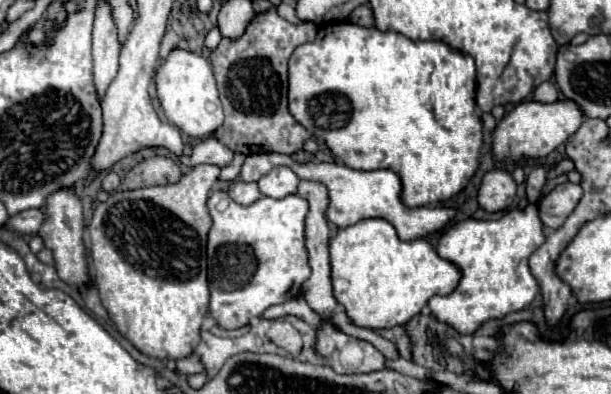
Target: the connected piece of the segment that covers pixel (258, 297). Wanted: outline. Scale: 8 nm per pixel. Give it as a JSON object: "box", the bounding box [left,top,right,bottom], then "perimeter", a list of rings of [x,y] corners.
{"box":[207,190,309,330],"perimeter":[[[217,190],[209,196],[207,208],[213,220],[209,230],[209,244],[207,244],[207,266],[209,266],[209,316],[215,318],[219,328],[235,330],[243,328],[251,322],[251,318],[261,316],[269,306],[283,304],[301,294],[301,284],[309,278],[309,264],[305,256],[305,234],[303,234],[303,220],[309,210],[305,200],[297,194],[273,200],[261,196],[251,206],[241,206],[229,198],[227,192]]]}

